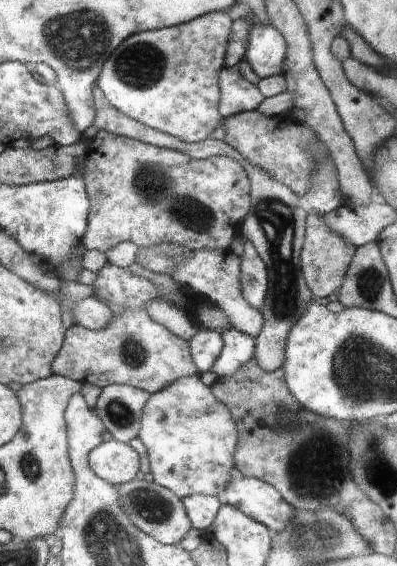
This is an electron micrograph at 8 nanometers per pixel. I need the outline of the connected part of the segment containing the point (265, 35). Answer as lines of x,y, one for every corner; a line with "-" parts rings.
254,19
245,59
255,71
257,79
281,74
287,63
287,55
288,44
282,33
271,25
259,26

